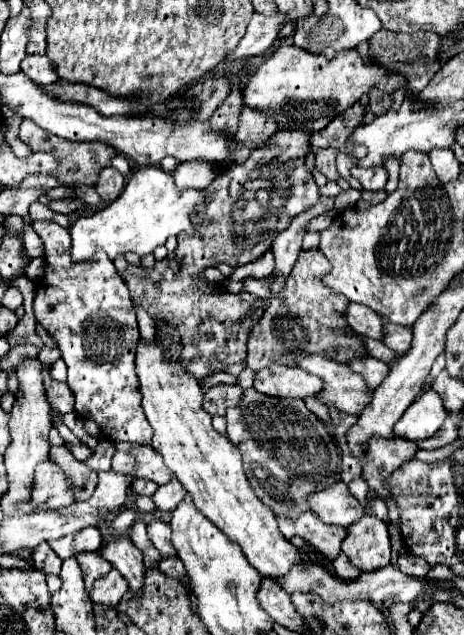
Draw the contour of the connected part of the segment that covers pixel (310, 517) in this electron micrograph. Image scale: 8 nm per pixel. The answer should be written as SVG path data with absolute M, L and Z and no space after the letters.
M306 511L304 515L300 515L296 519L288 519L284 515L278 515L276 519L278 519L278 525L280 525L280 533L286 539L302 537L310 545L314 545L324 557L328 557L328 559L336 559L338 557L340 543L344 541L346 529L326 525L310 511Z

